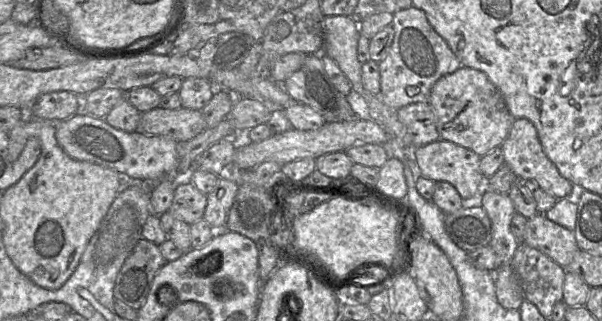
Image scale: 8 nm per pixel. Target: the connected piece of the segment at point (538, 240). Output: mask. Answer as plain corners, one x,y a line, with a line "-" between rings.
537,213
527,218
524,244
539,250
561,267
567,267
580,250
575,232

